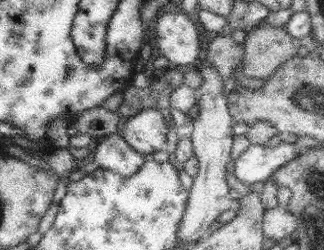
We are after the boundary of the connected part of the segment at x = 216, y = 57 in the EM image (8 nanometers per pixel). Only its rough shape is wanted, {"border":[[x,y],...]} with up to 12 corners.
{"border":[[228,33],[207,46],[205,63],[221,82],[241,64],[243,49]]}

